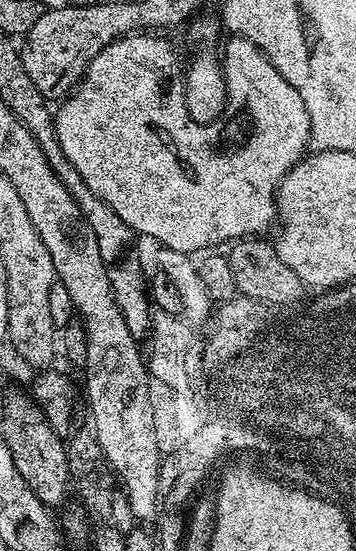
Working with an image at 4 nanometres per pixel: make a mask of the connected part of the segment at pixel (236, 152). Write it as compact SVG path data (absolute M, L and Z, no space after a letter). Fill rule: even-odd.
M147 31L134 32L128 36L123 36L117 38L115 41L109 43L104 47L103 50L100 51L98 55L88 64L85 74L82 76L82 80L78 82L77 85L68 93L65 97L65 100L60 104L58 110L57 108L54 110L54 120L55 120L55 129L57 139L60 141L61 149L65 153L65 158L77 169L77 174L81 175L81 179L85 181L89 185L89 187L95 192L97 196L105 201L110 207L113 207L115 211L117 211L117 215L121 215L121 219L125 219L125 223L129 223L129 227L133 230L135 234L137 234L140 238L143 237L152 237L155 241L160 241L158 244L165 249L172 249L173 251L181 251L182 253L188 255L198 254L198 249L207 249L210 245L219 245L222 241L227 241L226 243L234 242L236 239L251 239L256 235L263 235L267 228L272 228L273 222L277 217L277 194L279 191L279 184L283 182L283 177L288 171L293 168L296 163L302 161L305 154L308 152L309 145L301 145L301 143L297 143L297 139L293 141L293 125L291 125L291 129L287 129L285 125L287 125L287 119L283 119L283 121L279 121L279 117L281 115L275 115L275 109L271 111L269 109L269 103L267 103L267 99L265 99L265 93L257 93L257 87L253 87L253 83L259 83L259 81L253 81L253 61L247 61L247 73L251 73L251 87L247 87L247 83L243 81L243 69L239 67L239 63L243 63L241 61L241 43L232 43L231 40L228 40L226 44L224 44L224 49L221 49L221 64L223 66L223 77L227 80L227 92L229 94L229 115L224 115L219 118L217 121L210 121L207 125L202 125L201 123L197 123L191 118L191 112L189 111L189 107L187 106L187 87L185 84L185 65L184 62L179 62L179 53L174 49L173 46L170 45L169 42L166 41L163 37L155 37L159 35L152 35Z

